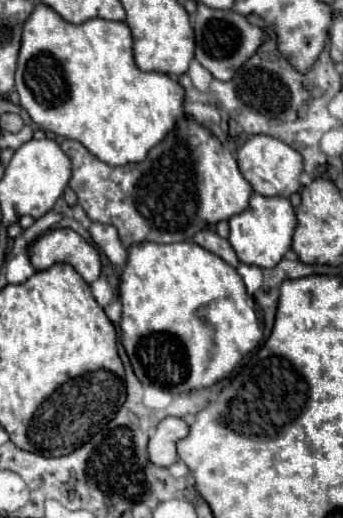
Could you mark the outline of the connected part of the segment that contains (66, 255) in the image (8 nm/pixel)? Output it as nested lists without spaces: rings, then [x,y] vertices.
[[[51,229],[47,231],[45,235],[41,235],[29,249],[29,261],[31,265],[41,271],[41,269],[49,269],[51,265],[55,263],[69,263],[75,267],[75,271],[87,281],[87,283],[93,283],[99,273],[101,273],[101,257],[99,257],[99,251],[89,245],[79,233],[75,233],[73,229]]]

